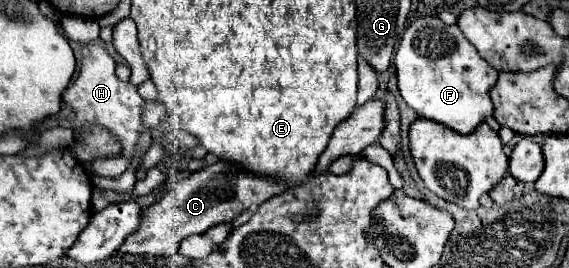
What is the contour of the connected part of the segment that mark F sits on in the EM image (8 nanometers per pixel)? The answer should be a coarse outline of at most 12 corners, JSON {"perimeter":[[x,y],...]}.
{"perimeter":[[413,20],[399,92],[459,134],[493,116],[499,72],[459,26]]}

